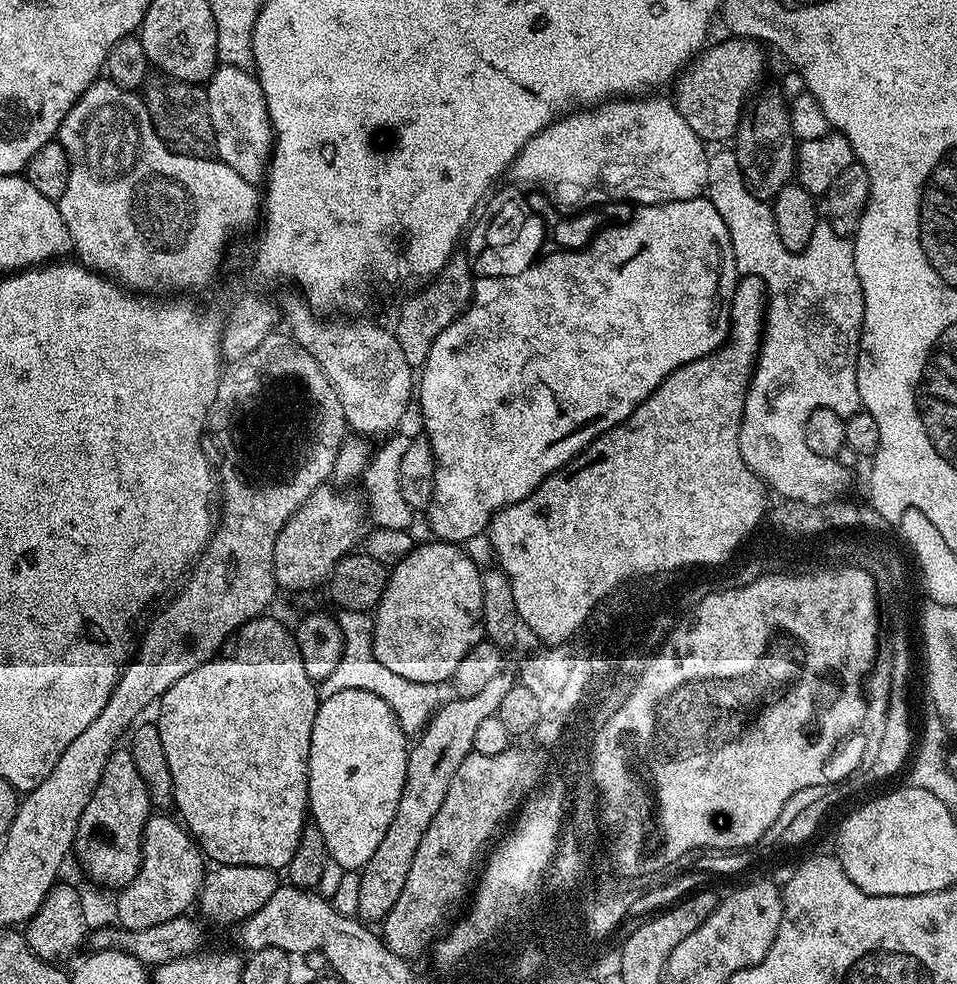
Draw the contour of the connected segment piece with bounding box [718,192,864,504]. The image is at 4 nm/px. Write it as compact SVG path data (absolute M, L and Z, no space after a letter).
M752 192L749 196L744 196L744 208L719 208L718 214L726 222L730 230L730 242L734 246L734 258L736 259L736 271L740 276L757 276L764 280L764 285L768 291L768 303L766 305L766 315L764 317L764 338L760 341L760 354L756 358L756 366L752 373L752 380L748 383L748 393L744 403L744 417L740 423L740 453L746 462L746 466L753 474L763 480L769 489L777 492L777 497L785 500L798 499L800 502L822 504L830 500L839 500L845 495L844 492L852 484L853 469L842 467L835 458L831 456L819 456L806 446L804 437L804 427L806 418L814 414L814 410L825 408L834 410L834 414L842 417L853 416L861 411L860 395L858 394L858 382L856 381L856 359L860 353L860 335L864 329L864 295L862 286L858 282L858 274L854 266L853 241L847 236L834 234L834 230L827 222L817 222L814 226L814 234L810 242L800 252L791 252L782 246L782 238L778 238L778 230L774 226L774 214L771 207L765 201L760 200Z

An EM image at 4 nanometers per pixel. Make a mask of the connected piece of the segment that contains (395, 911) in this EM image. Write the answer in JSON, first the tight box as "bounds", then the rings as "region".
{"bounds":[382,749,516,958],"region":[[[508,749],[497,758],[471,756],[468,763],[458,766],[458,774],[454,774],[454,782],[450,782],[450,790],[446,790],[446,798],[442,798],[442,806],[438,814],[434,814],[434,822],[426,830],[418,850],[414,854],[414,862],[410,864],[410,874],[406,876],[406,886],[402,886],[402,894],[398,902],[386,914],[382,921],[382,939],[394,954],[405,958],[412,955],[429,940],[437,931],[436,923],[444,916],[444,911],[455,902],[472,872],[472,863],[476,860],[476,851],[492,836],[492,831],[499,829],[500,812],[504,812],[504,800],[508,800],[508,788],[512,788],[512,780],[516,780],[516,756]]]}

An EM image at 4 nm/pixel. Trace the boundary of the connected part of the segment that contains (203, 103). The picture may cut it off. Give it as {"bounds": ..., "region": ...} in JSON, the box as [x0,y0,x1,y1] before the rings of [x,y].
{"bounds":[142,74,217,159],"region":[[[163,74],[149,75],[142,87],[146,110],[154,122],[154,130],[170,150],[186,154],[186,158],[217,159],[214,122],[210,122],[210,102],[207,87],[182,82]]]}

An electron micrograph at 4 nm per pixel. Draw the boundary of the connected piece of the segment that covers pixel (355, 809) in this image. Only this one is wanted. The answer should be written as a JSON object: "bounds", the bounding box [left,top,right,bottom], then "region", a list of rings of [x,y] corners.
{"bounds":[308,690,410,870],"region":[[[338,690],[338,694],[330,694],[323,697],[317,703],[316,717],[312,723],[310,734],[310,754],[308,755],[308,806],[311,819],[322,834],[330,860],[337,863],[345,870],[360,870],[374,858],[374,850],[378,850],[382,838],[386,838],[386,830],[390,830],[390,822],[394,822],[394,814],[398,810],[398,802],[402,798],[402,790],[406,782],[406,762],[408,761],[408,749],[410,736],[398,726],[398,718],[394,718],[394,710],[378,698],[378,694],[370,694],[370,690]]]}

